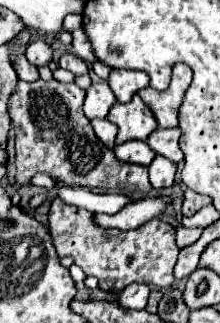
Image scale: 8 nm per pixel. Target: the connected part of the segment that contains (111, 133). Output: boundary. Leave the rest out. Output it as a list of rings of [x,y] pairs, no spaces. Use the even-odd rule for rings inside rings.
[[[93,118],[91,120],[91,126],[97,134],[97,138],[107,146],[107,148],[115,148],[115,136],[117,136],[117,126],[113,122],[109,122],[107,118],[105,120],[99,120],[99,118]]]

